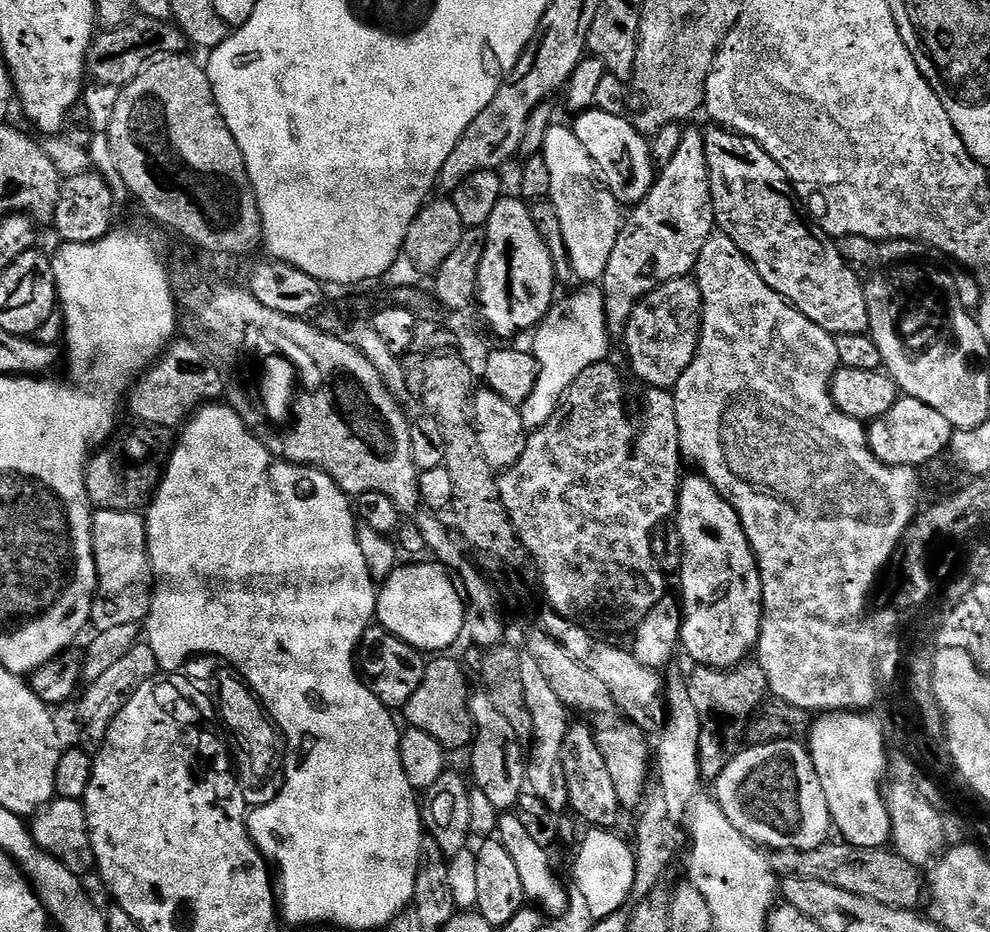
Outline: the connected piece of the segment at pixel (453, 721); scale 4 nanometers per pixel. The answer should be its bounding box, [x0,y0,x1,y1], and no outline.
[402,654,474,750]

